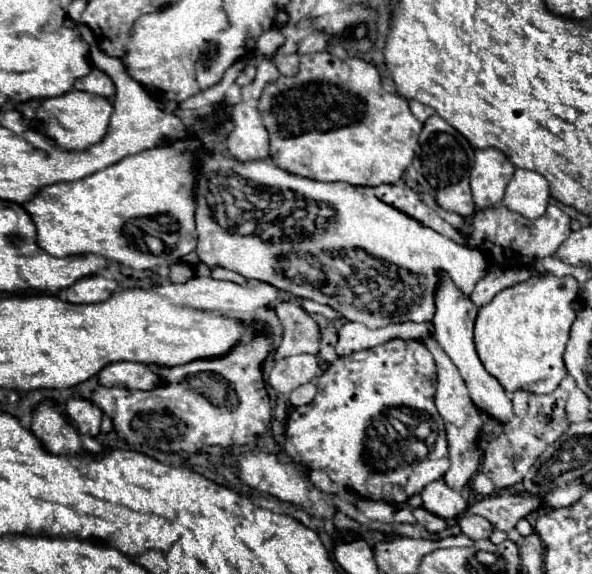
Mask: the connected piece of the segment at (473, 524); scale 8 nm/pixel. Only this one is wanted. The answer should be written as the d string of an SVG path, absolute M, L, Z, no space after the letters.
M464 514L460 518L460 530L466 538L470 540L480 540L480 538L488 538L494 528L480 516L474 516L474 514Z

